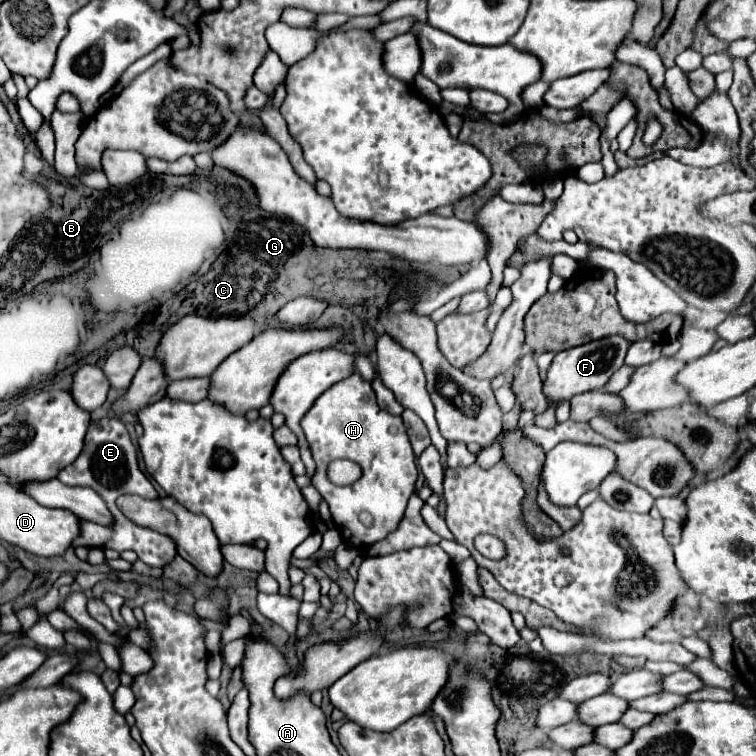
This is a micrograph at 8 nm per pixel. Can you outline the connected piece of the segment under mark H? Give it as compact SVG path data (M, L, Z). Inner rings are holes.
M352 371L352 375L334 383L332 387L328 387L314 401L310 411L302 417L300 425L304 429L308 443L310 443L312 457L318 465L318 471L312 479L312 485L326 499L328 509L332 513L332 519L334 519L336 529L340 531L342 539L354 547L360 547L360 545L376 543L378 539L384 539L390 531L394 531L394 527L398 527L398 523L406 511L410 495L416 491L416 481L418 481L416 457L412 453L412 445L410 445L410 439L406 435L406 427L402 423L402 417L396 417L388 411L382 411L374 399L374 391L372 391L370 383L366 379L362 379L362 375L358 375L358 371ZM334 459L350 459L350 461L358 463L362 467L362 477L346 487L334 485L326 475L326 469L328 469L330 461L334 461Z

